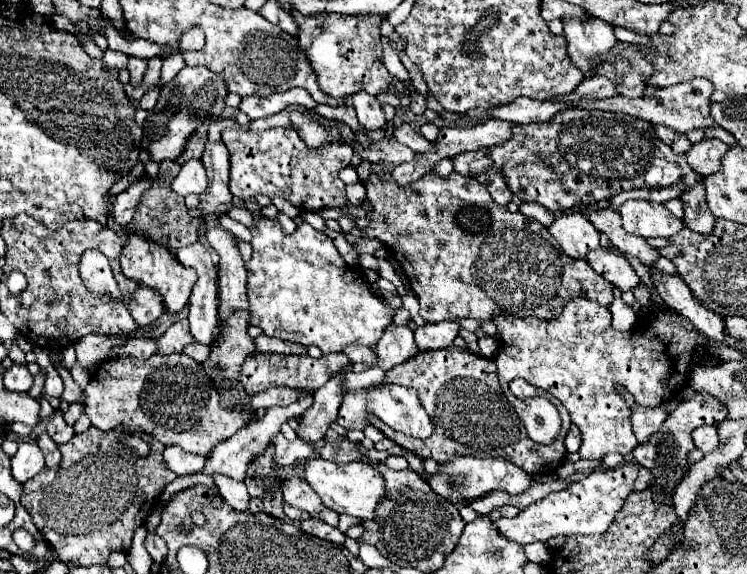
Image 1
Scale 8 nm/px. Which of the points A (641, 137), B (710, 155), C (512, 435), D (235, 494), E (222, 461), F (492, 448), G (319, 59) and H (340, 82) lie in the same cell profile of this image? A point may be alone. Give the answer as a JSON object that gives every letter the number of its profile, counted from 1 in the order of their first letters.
{"A":1,"B":2,"C":3,"D":4,"E":5,"F":3,"G":6,"H":6}

